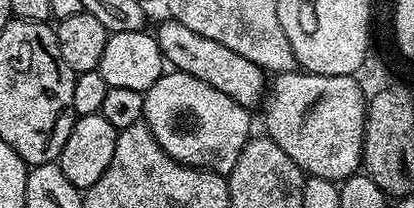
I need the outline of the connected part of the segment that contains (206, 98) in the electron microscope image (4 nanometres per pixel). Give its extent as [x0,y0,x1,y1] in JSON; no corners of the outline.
[142,70,251,174]

